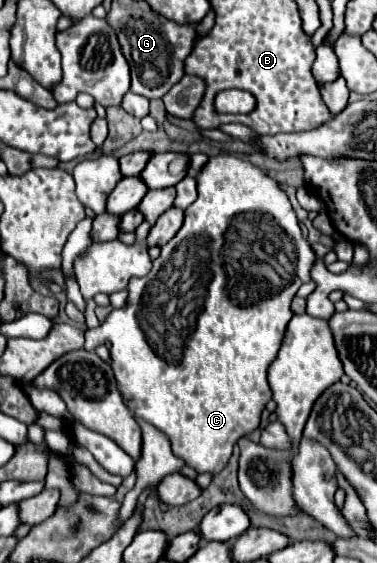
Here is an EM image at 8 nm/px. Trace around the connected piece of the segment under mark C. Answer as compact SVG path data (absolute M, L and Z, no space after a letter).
M233 155L209 157L209 161L203 165L203 169L197 177L197 193L199 193L197 201L185 211L183 227L177 231L177 235L167 245L161 247L159 257L153 261L151 273L141 279L129 281L127 305L123 309L113 309L109 313L109 317L105 319L105 323L101 323L97 329L85 331L85 349L93 351L101 343L111 343L113 373L117 377L121 395L125 399L131 399L129 401L131 411L137 417L143 417L147 423L161 429L161 433L167 433L173 453L181 461L185 461L187 467L193 467L197 473L217 475L227 465L237 439L241 439L243 435L247 435L259 427L261 411L263 411L265 403L271 399L271 389L267 383L267 367L277 357L287 323L293 317L293 311L289 309L291 299L295 297L297 289L311 279L309 271L315 261L315 253L309 247L309 243L301 237L297 215L295 215L285 191L279 187L279 183L275 179L271 179L265 171L251 165L249 161L233 157Z

